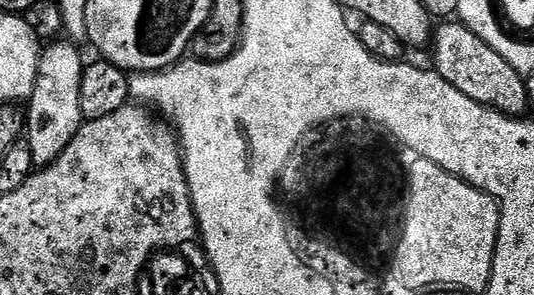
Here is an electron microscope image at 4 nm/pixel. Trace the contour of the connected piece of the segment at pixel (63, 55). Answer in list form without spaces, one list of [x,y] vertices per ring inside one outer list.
[[[56,39],[40,52],[39,74],[25,109],[25,139],[29,143],[29,151],[33,151],[36,166],[53,164],[61,151],[69,147],[73,135],[77,135],[84,122],[79,104],[85,58],[79,53],[80,46],[67,39]]]

